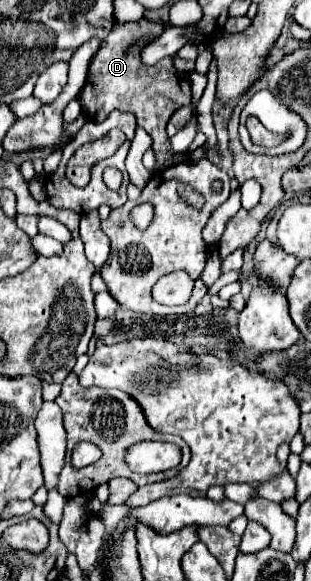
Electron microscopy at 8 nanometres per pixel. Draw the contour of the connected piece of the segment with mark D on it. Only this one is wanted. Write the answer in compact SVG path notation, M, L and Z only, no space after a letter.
M136 21L136 23L116 23L110 31L110 35L102 41L102 47L98 49L98 55L90 59L90 75L86 77L86 83L80 93L80 105L84 115L90 121L104 121L114 109L134 113L138 127L146 129L152 137L152 149L156 155L158 167L170 167L176 153L170 151L170 139L166 135L166 123L170 115L180 109L182 105L190 105L192 93L190 93L190 79L186 73L178 73L178 69L172 63L172 57L162 59L160 63L146 67L140 59L142 47L138 47L140 39L146 39L146 45L156 41L164 33L162 23L152 21Z

